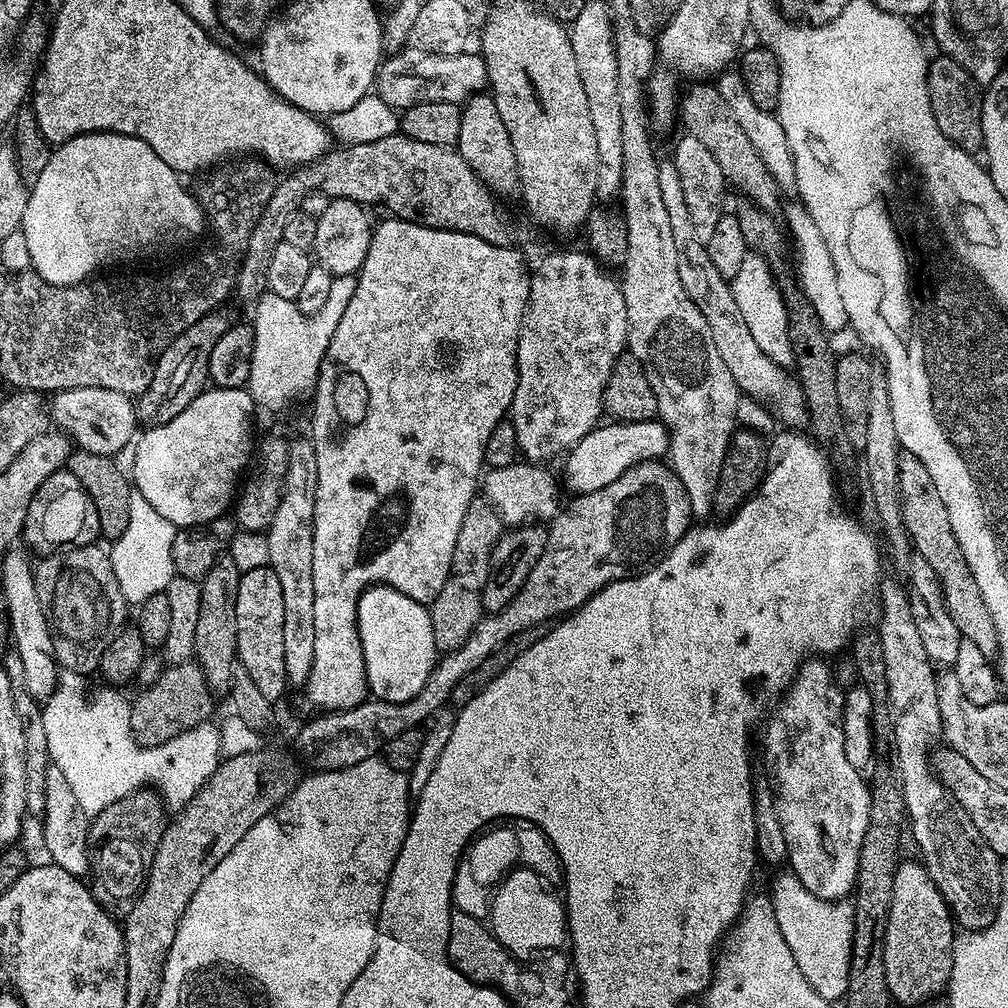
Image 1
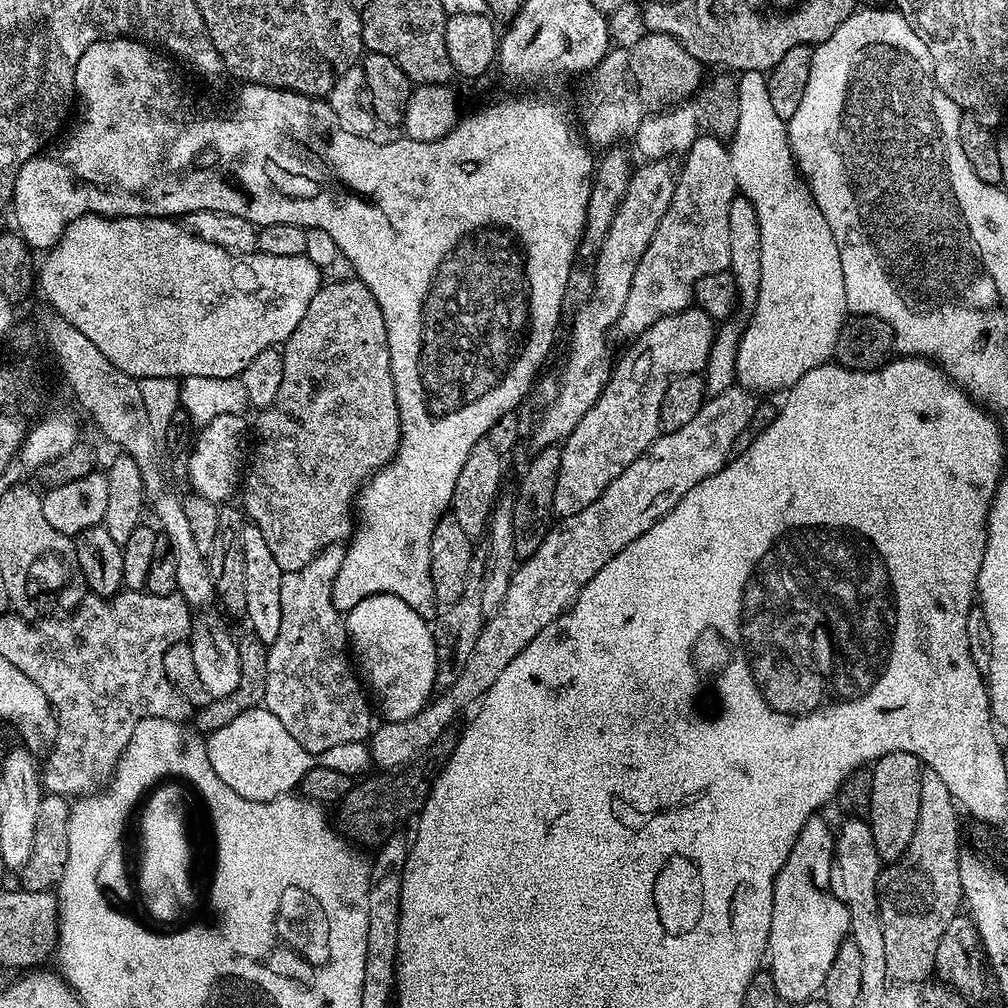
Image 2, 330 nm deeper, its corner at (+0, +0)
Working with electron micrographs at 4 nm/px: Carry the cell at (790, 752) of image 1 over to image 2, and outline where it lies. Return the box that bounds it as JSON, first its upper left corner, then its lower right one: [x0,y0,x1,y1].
[766,814,850,1005]

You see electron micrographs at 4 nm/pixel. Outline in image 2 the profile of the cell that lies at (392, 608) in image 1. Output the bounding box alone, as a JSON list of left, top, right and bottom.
[346,594,436,722]

